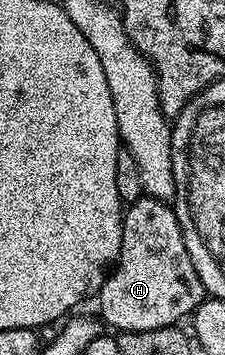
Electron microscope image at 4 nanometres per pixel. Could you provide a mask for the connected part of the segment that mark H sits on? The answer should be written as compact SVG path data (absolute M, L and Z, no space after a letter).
M143 197L137 199L134 203L129 204L125 208L122 216L122 240L120 241L120 253L112 268L112 273L107 274L105 281L102 283L102 288L96 292L96 300L98 299L98 311L101 322L107 328L113 329L115 332L121 333L124 331L147 331L148 329L160 329L167 326L168 319L166 319L166 311L186 311L186 313L193 313L196 308L202 304L203 299L207 298L204 285L200 281L200 277L196 273L196 265L192 265L192 257L188 257L188 249L184 245L184 233L180 229L180 221L176 217L173 206L169 202L160 199L151 199Z

